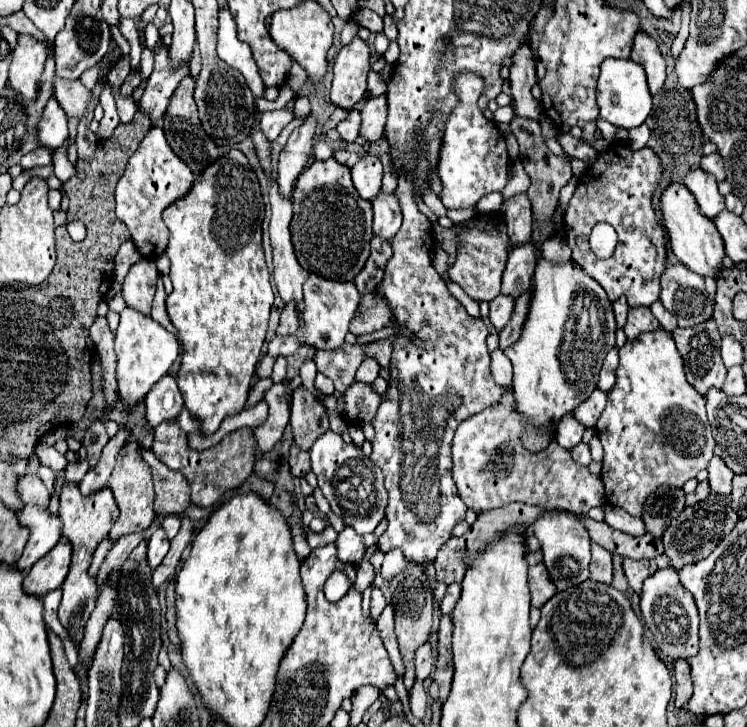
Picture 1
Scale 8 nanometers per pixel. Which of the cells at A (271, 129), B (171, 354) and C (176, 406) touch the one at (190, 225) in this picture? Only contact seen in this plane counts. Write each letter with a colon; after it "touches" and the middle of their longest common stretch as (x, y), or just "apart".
A: apart
B: touches (180, 345)
C: touches (179, 391)

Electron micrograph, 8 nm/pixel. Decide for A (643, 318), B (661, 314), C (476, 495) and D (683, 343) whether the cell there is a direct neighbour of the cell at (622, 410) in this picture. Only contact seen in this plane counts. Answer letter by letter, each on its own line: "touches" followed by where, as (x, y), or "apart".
A: touches (643, 332)
B: touches (666, 330)
C: touches (604, 489)
D: touches (684, 368)

